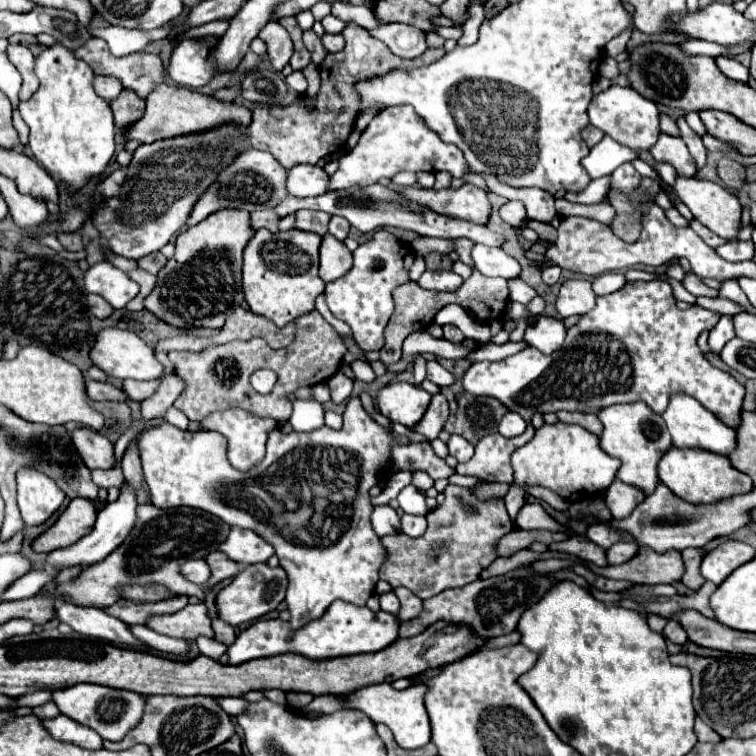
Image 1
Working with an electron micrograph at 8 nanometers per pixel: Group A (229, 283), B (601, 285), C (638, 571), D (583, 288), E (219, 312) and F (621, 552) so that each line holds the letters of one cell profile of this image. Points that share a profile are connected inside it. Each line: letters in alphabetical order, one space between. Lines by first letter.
A E
B
C
D
F

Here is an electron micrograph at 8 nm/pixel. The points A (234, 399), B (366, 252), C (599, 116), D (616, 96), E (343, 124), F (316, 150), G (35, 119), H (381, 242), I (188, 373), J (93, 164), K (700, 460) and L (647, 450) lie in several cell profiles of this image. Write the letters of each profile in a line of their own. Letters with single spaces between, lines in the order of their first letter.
A I
B H
C D
E F
G J
K
L

